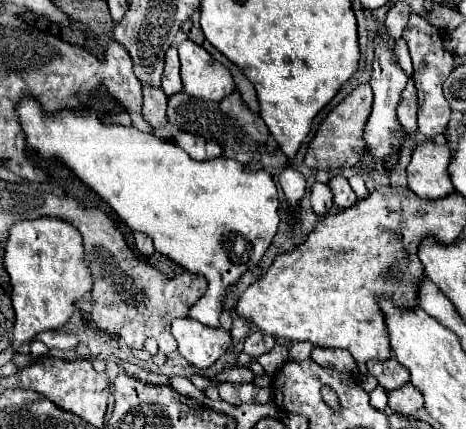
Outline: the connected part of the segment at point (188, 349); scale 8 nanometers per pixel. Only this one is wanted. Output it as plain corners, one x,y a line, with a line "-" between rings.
175,318
171,332
179,344
179,354
197,368
213,366
231,344
227,330
211,328
191,318

